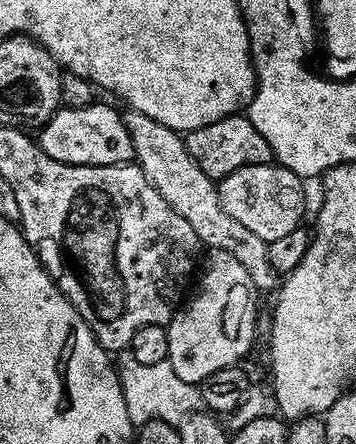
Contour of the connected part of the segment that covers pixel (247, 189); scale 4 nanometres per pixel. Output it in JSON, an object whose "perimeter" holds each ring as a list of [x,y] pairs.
{"perimeter":[[[270,163],[248,165],[217,180],[217,185],[224,213],[228,213],[232,221],[240,221],[244,229],[256,233],[256,237],[260,237],[266,244],[303,226],[302,214],[306,211],[306,191],[302,188],[305,187],[304,180],[287,167]]]}

